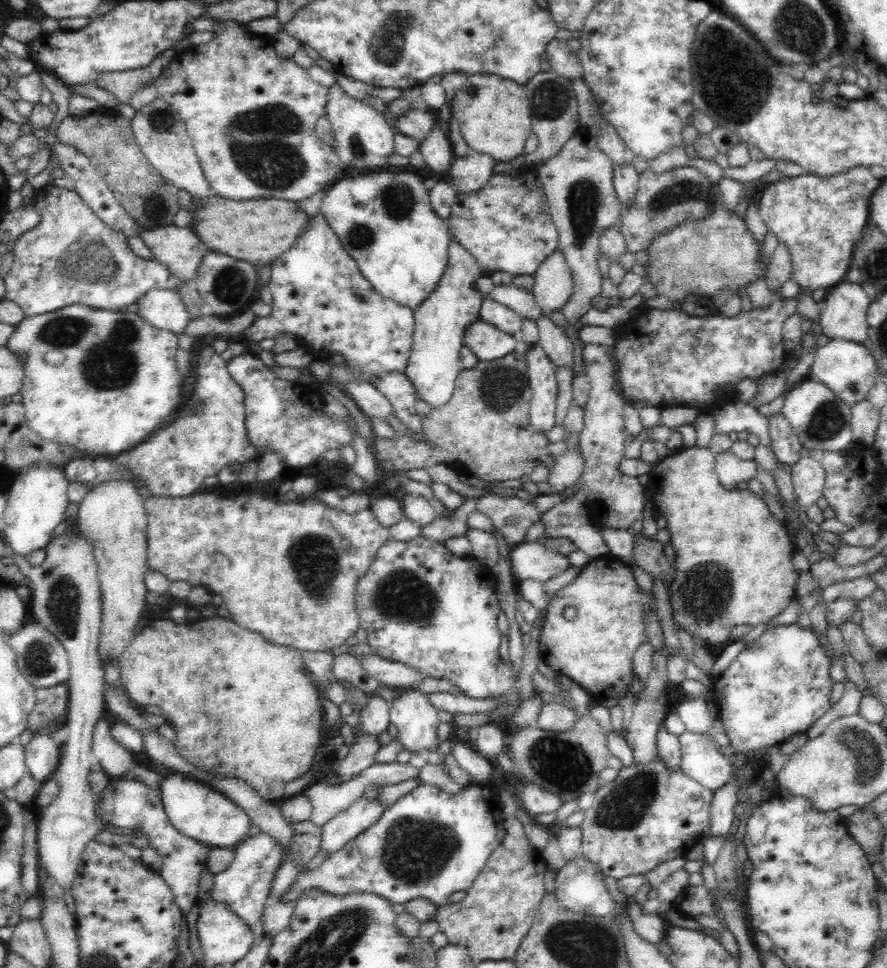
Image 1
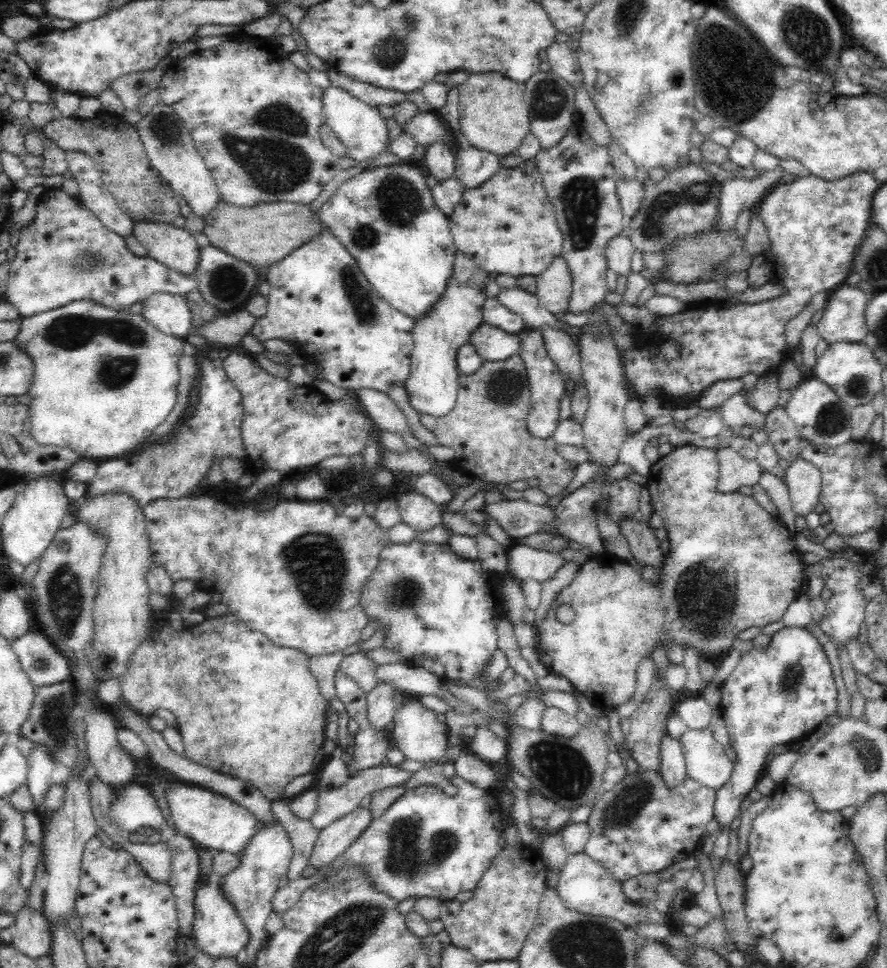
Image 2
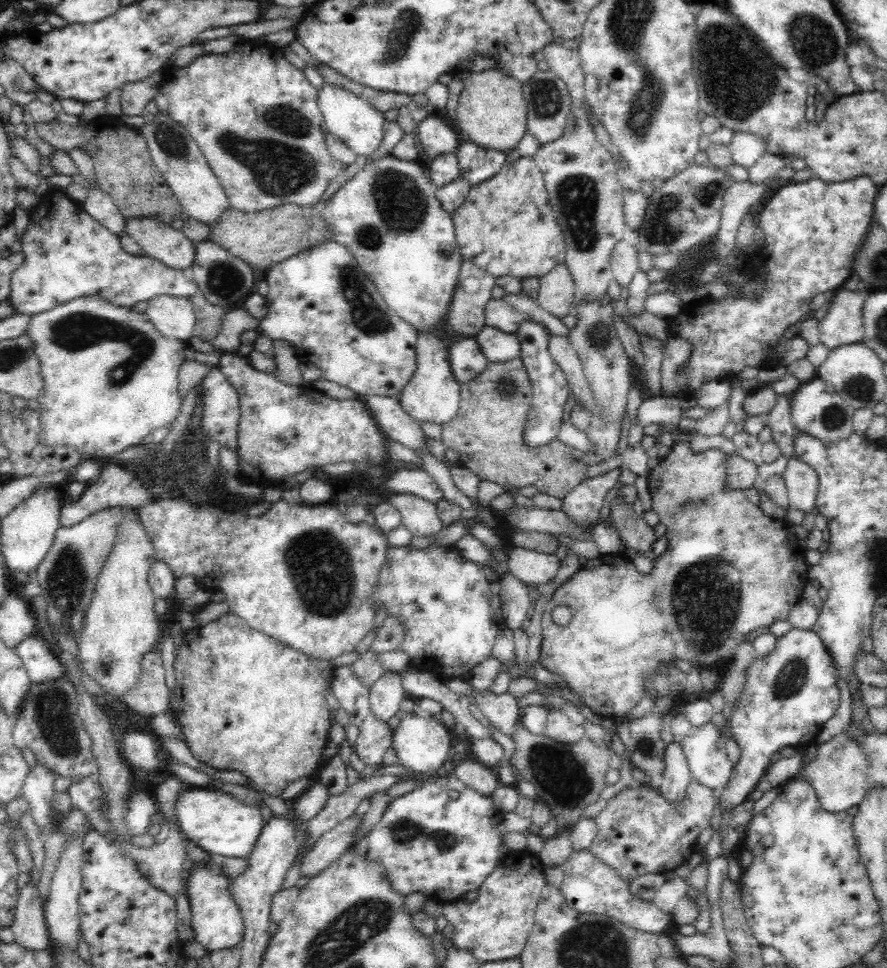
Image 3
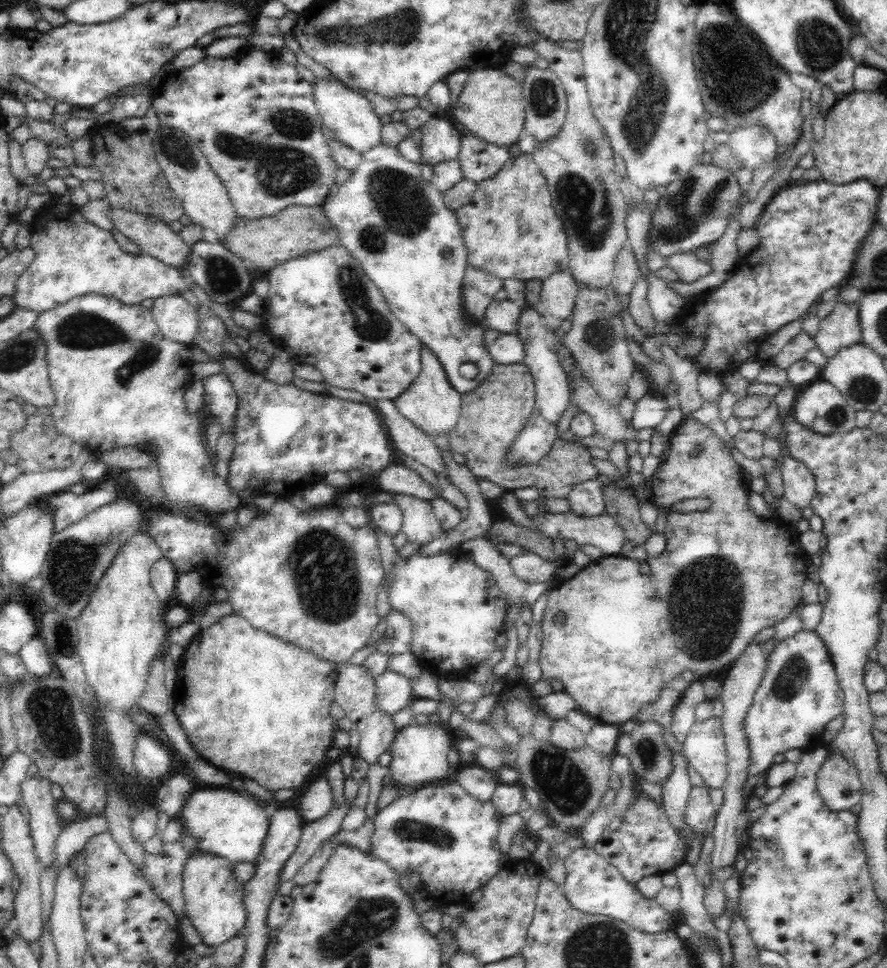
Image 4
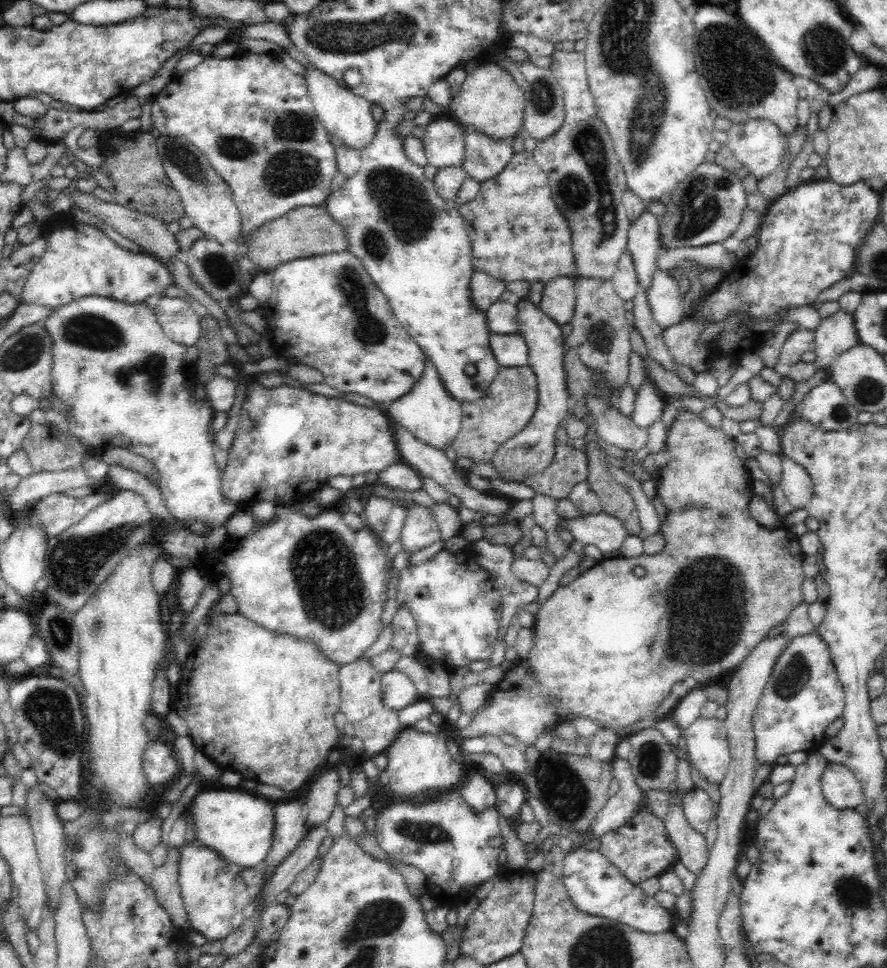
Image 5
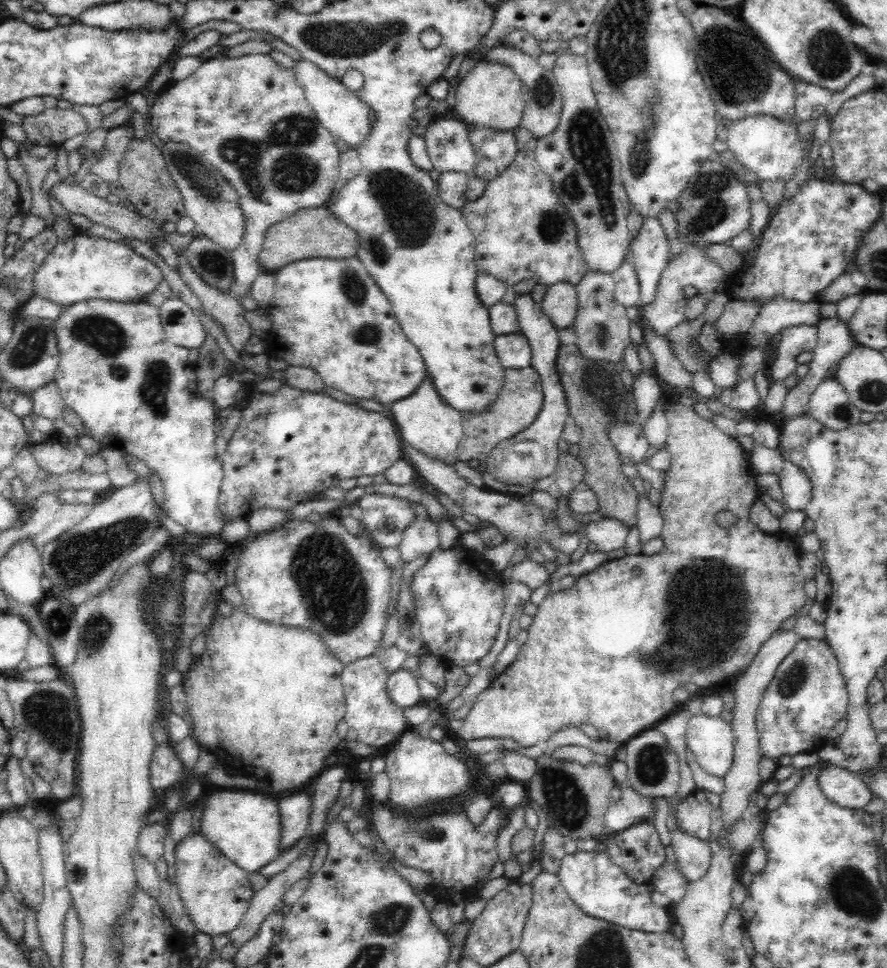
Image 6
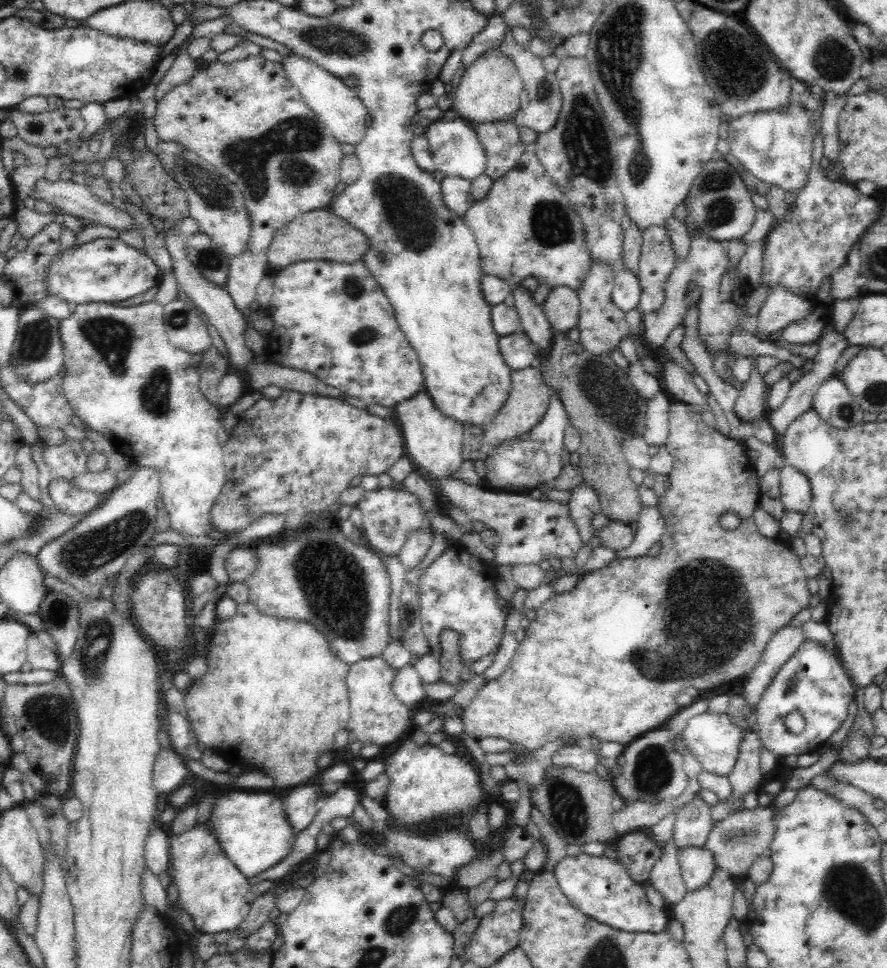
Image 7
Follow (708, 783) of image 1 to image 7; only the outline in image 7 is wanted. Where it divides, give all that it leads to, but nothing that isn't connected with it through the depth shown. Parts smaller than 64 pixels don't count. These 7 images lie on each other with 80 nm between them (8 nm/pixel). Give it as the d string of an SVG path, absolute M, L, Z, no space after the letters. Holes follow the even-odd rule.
M706 711L696 714L686 722L683 733L687 746L701 762L705 776L709 776L713 772L719 776L728 776L732 772L733 766L738 760L743 730L732 721L732 716L727 712L714 714Z

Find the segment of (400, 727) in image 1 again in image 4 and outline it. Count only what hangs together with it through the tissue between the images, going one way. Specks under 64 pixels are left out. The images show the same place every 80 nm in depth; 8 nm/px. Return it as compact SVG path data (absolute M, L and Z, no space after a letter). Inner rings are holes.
M411 721L410 724L398 729L393 743L389 746L392 757L388 766L390 785L406 787L412 792L424 785L442 784L454 780L456 765L452 766L448 763L448 752L452 743L448 730L442 728L441 724L424 725Z

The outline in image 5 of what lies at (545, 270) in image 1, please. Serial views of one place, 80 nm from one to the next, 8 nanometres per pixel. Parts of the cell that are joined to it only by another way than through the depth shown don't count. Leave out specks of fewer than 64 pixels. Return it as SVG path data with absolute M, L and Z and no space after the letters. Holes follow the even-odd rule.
M559 276L545 282L539 307L559 327L571 324L574 318L575 281L568 276Z

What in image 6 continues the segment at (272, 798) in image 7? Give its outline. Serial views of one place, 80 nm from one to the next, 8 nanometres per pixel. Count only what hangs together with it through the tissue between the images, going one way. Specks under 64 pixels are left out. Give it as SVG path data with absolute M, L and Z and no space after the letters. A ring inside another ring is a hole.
M220 789L206 796L204 800L199 799L198 801L200 806L204 806L199 832L206 837L206 840L214 844L228 860L237 864L243 871L247 873L258 872L260 868L278 858L282 853L280 808L279 803L271 794L262 792L262 790L258 792L258 790L226 791Z

